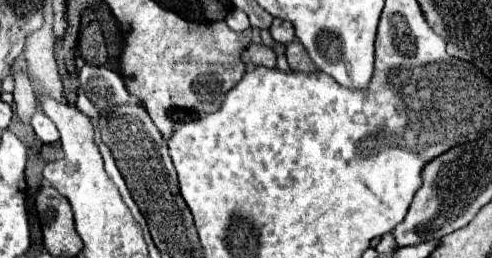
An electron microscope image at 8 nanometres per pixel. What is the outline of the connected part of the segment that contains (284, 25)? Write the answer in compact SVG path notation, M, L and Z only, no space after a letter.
M273 19L273 25L271 25L271 37L283 45L295 41L295 29L289 21L285 19Z

